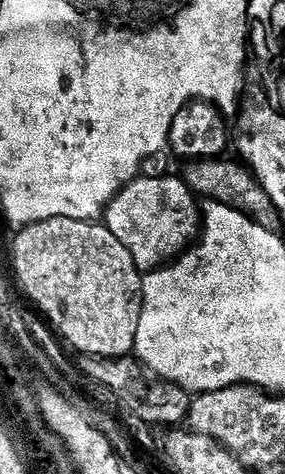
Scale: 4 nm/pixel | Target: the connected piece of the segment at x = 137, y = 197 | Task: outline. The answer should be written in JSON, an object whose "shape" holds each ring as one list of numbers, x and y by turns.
{"shape":[[142,175,125,185,105,206,104,224,120,239,139,270,153,271,175,260,191,244,195,236,194,201,195,194,187,189,181,176]]}

